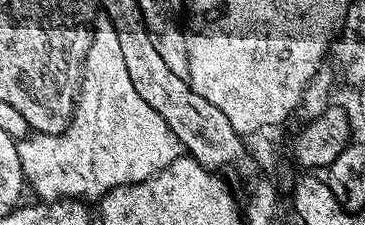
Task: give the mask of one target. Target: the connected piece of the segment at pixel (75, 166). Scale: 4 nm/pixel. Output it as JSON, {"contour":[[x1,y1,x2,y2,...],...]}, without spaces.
{"contour":[[101,20,93,27,93,43,85,57,85,72,81,80,81,89,77,96,77,105,73,107,73,118,61,134,30,133,17,142,19,164,24,181,34,190,41,200,92,200,100,199,102,194,116,186,130,185,146,173,145,166,153,162,153,133,165,138,169,147,165,154,157,158,157,170,169,167,175,160,186,155,185,145,171,132,167,122,155,108,151,108,135,92,131,76,127,76,127,64,123,64,123,52,117,48,118,37,114,25]]}

